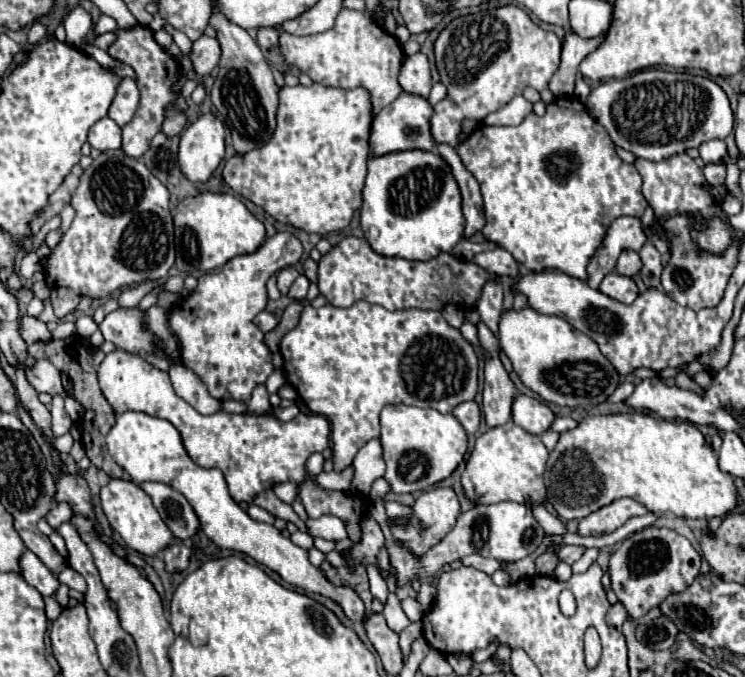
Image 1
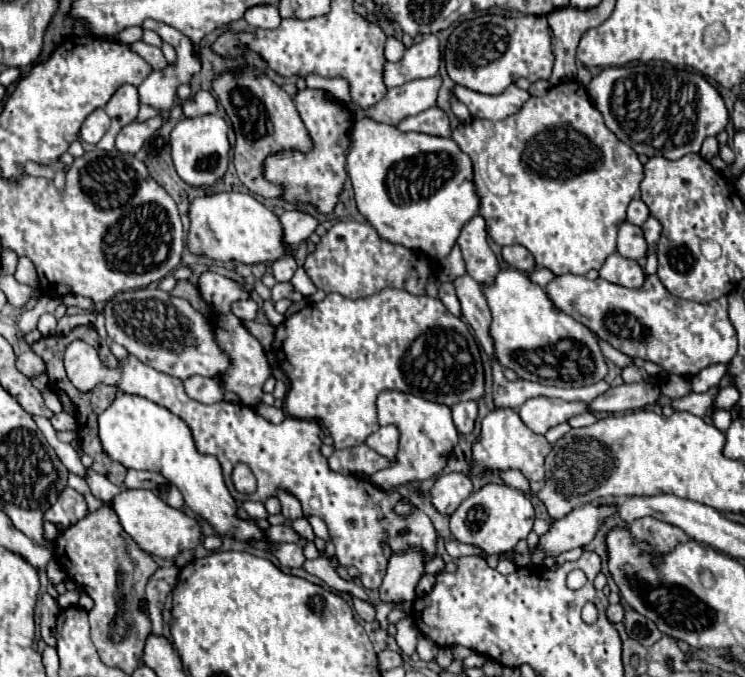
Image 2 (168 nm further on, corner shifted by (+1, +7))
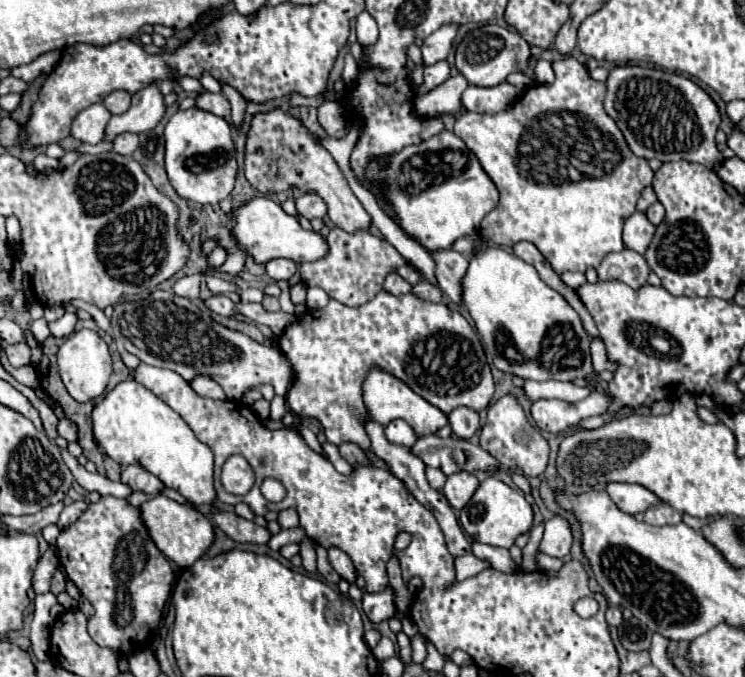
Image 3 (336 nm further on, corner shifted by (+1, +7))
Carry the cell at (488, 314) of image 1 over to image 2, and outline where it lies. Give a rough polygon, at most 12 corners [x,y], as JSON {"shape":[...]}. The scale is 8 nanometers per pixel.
{"shape":[[473,216],[457,240],[467,274],[491,286],[499,262],[487,244],[483,216]]}

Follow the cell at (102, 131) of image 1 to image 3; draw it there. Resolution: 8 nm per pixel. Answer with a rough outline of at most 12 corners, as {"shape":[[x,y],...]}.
{"shape":[[103,104],[81,110],[71,136],[99,144],[111,114]]}

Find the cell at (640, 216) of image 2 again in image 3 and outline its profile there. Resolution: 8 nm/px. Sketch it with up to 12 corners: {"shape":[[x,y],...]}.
{"shape":[[653,186],[643,188],[637,208],[645,212],[655,200]]}

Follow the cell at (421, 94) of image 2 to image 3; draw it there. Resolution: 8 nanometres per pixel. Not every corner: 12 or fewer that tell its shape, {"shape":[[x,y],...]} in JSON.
{"shape":[[441,60],[425,66],[419,94],[437,88],[449,78],[449,64]]}

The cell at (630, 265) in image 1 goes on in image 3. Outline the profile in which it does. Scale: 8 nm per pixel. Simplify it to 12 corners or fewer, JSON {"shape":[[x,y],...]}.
{"shape":[[637,210],[625,220],[625,246],[639,254],[653,238],[655,226]]}

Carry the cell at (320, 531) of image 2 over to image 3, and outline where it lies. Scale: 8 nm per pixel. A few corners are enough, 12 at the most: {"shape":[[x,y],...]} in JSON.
{"shape":[[329,548],[329,562],[349,584],[357,580],[357,570],[347,554]]}

